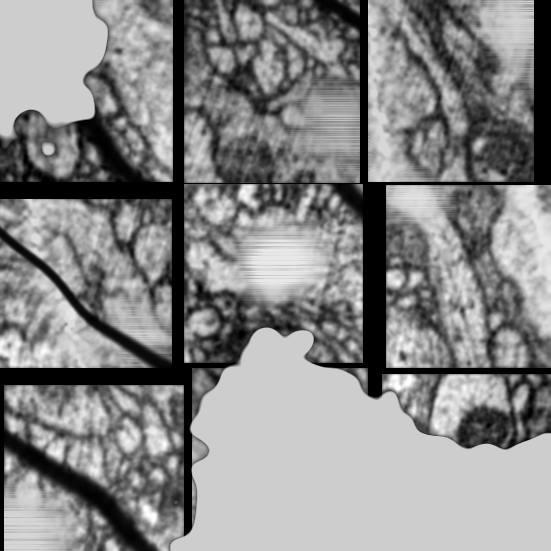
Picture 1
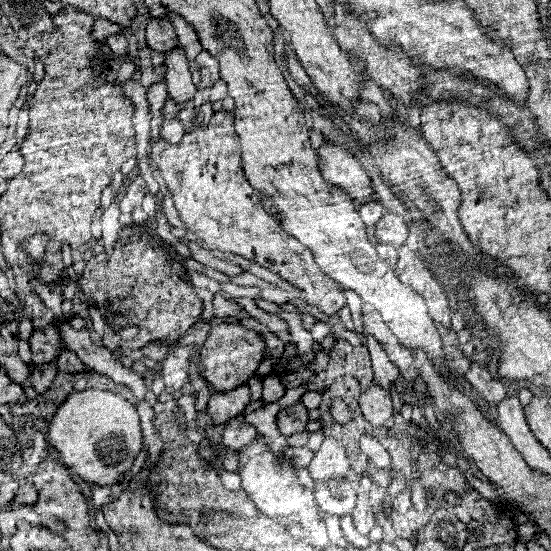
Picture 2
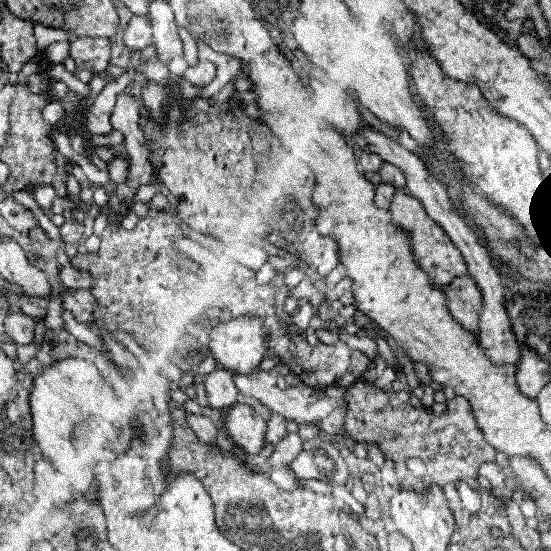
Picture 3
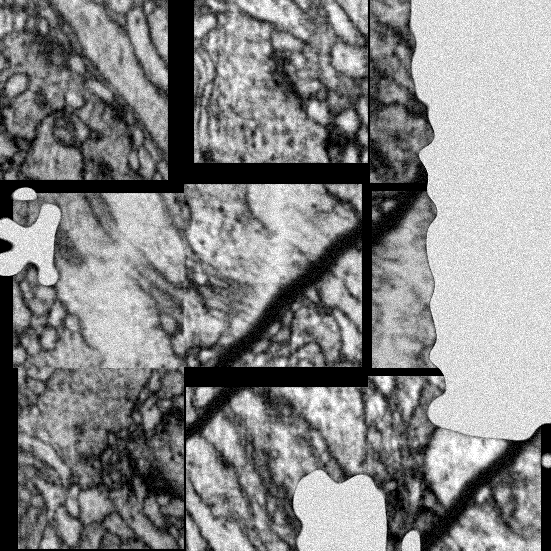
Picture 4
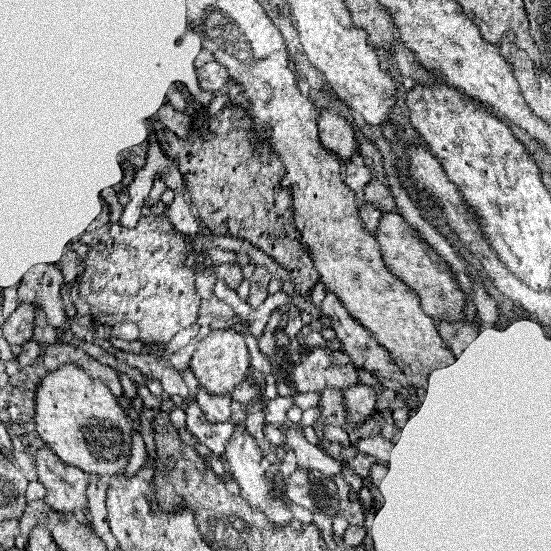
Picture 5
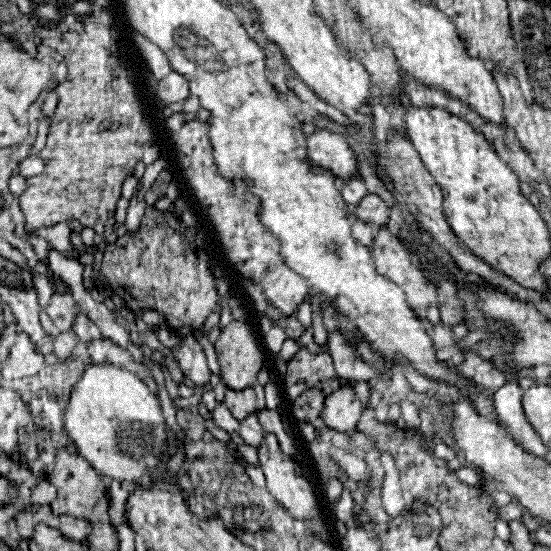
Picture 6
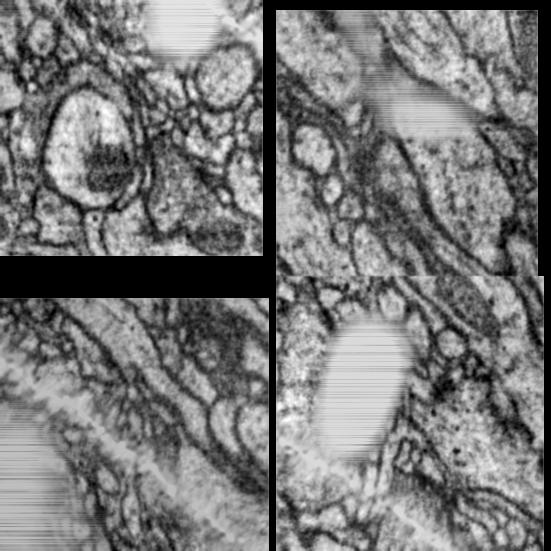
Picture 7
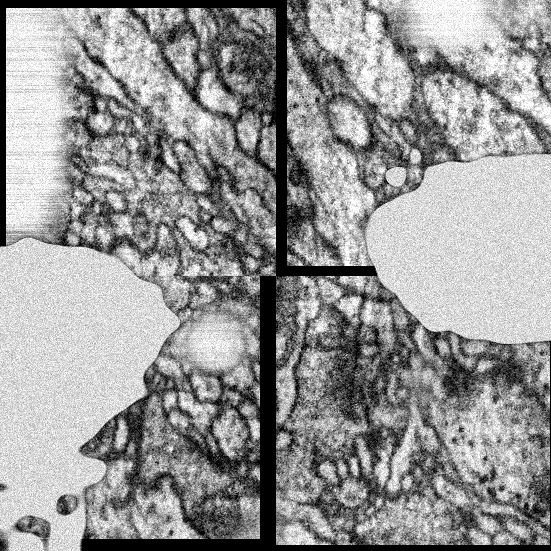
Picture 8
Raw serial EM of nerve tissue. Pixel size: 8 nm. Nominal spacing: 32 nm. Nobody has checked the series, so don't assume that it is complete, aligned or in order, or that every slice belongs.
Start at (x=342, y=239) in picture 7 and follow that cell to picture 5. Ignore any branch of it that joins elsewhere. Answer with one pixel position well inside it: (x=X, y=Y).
(x=370, y=215)

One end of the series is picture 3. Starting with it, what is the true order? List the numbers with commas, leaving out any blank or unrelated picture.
3, 1, 8, 5, 7, 6, 2, 4

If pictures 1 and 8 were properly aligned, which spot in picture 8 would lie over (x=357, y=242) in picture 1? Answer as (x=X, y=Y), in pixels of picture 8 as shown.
(x=430, y=525)

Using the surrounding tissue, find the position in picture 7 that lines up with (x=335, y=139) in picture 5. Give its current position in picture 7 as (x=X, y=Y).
(x=312, y=148)

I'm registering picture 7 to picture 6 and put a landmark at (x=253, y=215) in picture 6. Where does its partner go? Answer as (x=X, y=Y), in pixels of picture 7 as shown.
(x=531, y=465)

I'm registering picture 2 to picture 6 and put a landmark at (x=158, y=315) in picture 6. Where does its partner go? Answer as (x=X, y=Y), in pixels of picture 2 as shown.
(x=141, y=330)

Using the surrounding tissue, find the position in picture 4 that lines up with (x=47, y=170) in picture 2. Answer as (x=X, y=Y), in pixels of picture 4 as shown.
(x=80, y=372)

